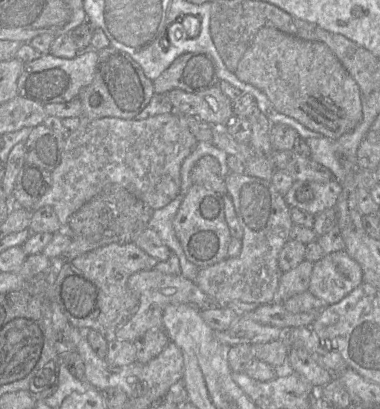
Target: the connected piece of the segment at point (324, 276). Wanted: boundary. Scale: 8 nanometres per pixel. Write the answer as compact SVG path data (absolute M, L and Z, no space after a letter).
M342 250L324 255L314 263L308 291L331 305L341 301L362 282L362 268Z

